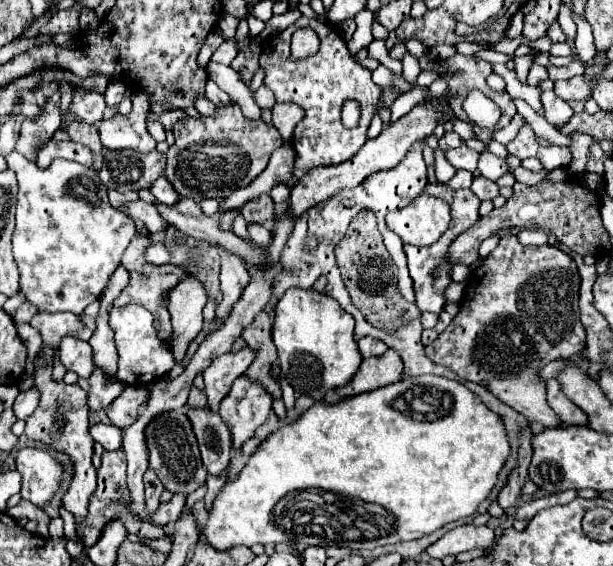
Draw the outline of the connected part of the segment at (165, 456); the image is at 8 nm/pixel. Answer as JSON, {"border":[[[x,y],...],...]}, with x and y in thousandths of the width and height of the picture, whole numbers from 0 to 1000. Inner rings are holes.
{"border":[[[299,723],[292,726],[272,726],[266,733],[256,733],[240,751],[240,797],[243,797],[243,829],[256,832],[266,860],[279,871],[299,867],[302,875],[315,871],[328,857],[334,857],[338,832],[328,818],[325,786],[312,754],[312,744],[305,744],[305,733]]]}

